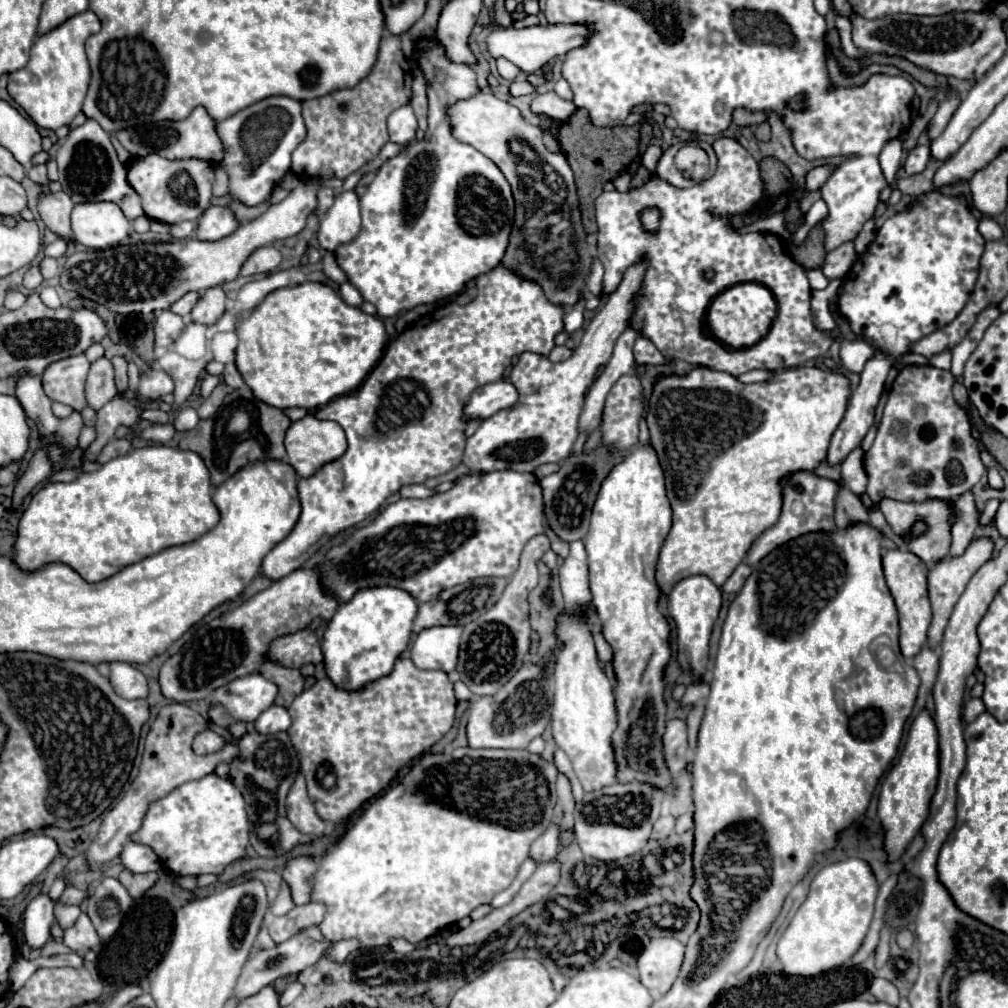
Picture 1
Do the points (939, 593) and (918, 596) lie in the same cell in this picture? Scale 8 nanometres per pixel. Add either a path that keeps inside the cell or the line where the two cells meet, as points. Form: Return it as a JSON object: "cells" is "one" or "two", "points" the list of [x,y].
{"cells":"two","points":[[927,644],[927,632],[932,618],[931,603],[929,600],[929,593],[927,588],[927,576],[929,567]]}

